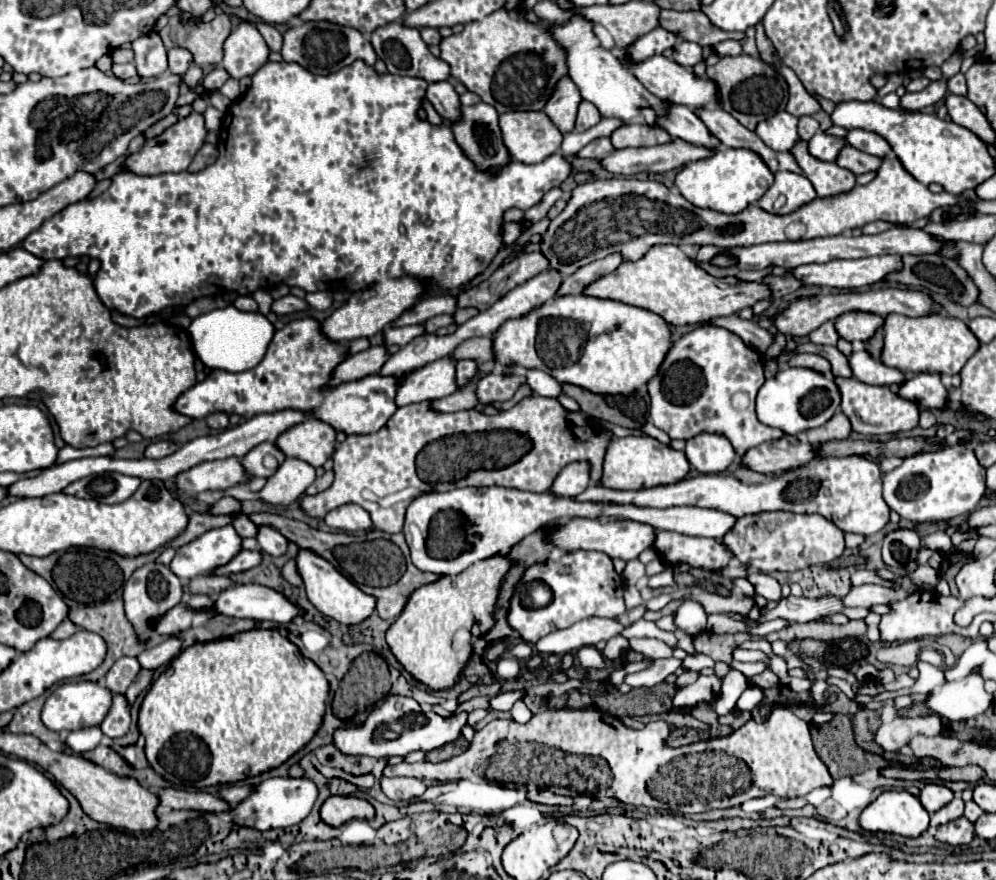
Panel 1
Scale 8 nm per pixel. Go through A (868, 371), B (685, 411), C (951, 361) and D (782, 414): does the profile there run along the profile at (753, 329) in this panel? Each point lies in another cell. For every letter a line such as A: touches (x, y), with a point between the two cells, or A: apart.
A: apart
B: touches (736, 335)
C: apart
D: apart

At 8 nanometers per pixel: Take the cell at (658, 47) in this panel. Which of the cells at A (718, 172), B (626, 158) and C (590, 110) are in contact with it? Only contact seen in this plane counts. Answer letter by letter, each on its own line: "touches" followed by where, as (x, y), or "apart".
A: apart
B: apart
C: apart

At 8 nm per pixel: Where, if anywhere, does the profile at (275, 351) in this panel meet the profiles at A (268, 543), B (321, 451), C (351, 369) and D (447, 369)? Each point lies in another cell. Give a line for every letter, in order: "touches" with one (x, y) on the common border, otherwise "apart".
A: apart
B: touches (325, 423)
C: touches (347, 380)
D: touches (398, 389)

